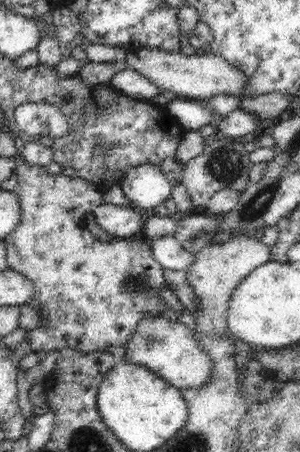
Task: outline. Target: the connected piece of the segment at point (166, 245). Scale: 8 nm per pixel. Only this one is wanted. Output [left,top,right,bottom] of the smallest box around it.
[148,235,195,272]

